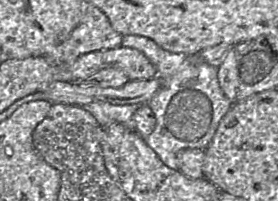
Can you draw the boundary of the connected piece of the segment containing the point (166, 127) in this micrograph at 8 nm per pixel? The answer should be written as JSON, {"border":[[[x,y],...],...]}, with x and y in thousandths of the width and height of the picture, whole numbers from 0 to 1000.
{"border":[[[450,174],[439,184],[435,224],[500,249],[561,338],[561,383],[568,383],[579,403],[579,438],[529,507],[532,532],[554,562],[561,627],[543,667],[511,687],[597,826],[637,846],[637,761],[662,741],[737,746],[737,736],[755,716],[795,592],[809,577],[838,517],[806,473],[791,438],[781,378],[781,333],[759,328],[748,313],[727,303],[712,279],[680,279],[647,264],[608,259],[576,234],[547,194],[522,179]]]}

